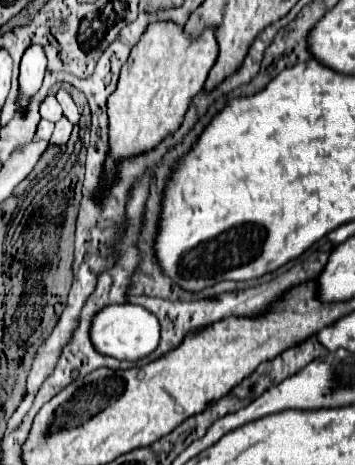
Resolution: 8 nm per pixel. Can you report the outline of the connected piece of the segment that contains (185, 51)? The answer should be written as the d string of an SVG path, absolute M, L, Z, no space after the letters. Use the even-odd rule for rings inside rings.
M155 22L147 28L141 40L133 46L129 60L121 68L119 84L115 92L107 100L107 116L109 116L109 152L107 152L107 168L115 164L115 160L127 160L139 154L145 154L159 146L167 136L179 130L183 124L185 112L189 110L193 98L201 92L205 78L211 66L217 60L217 42L215 32L205 30L199 38L191 38L183 32L181 26L173 22Z

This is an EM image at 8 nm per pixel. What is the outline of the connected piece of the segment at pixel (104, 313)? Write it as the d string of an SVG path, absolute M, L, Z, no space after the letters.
M127 302L127 304L119 304L119 306L107 306L93 318L91 340L101 354L113 356L117 360L135 362L135 360L145 358L159 346L161 328L159 328L157 316L147 312L143 306Z

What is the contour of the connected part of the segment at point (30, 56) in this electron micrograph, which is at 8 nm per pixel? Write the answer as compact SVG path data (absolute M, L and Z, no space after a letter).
M29 46L21 58L21 68L19 68L19 94L15 102L19 112L27 112L27 104L41 88L45 66L47 66L47 58L43 54L43 48Z

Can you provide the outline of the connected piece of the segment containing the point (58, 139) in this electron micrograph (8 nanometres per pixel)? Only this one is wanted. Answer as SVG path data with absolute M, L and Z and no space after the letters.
M67 118L59 120L59 122L55 124L55 132L53 132L51 140L49 140L49 146L61 146L61 144L67 144L67 140L69 140L69 136L71 136L71 130L73 130L73 126L69 124Z

